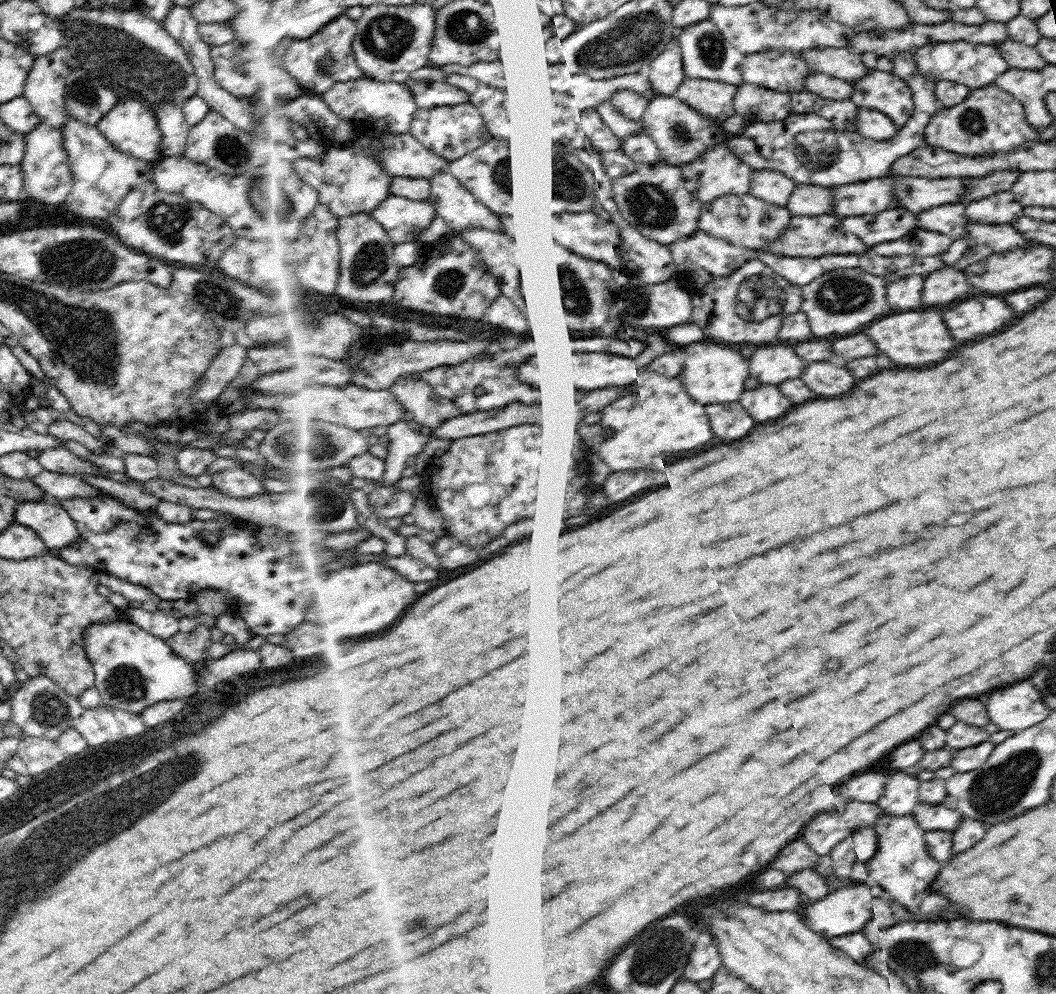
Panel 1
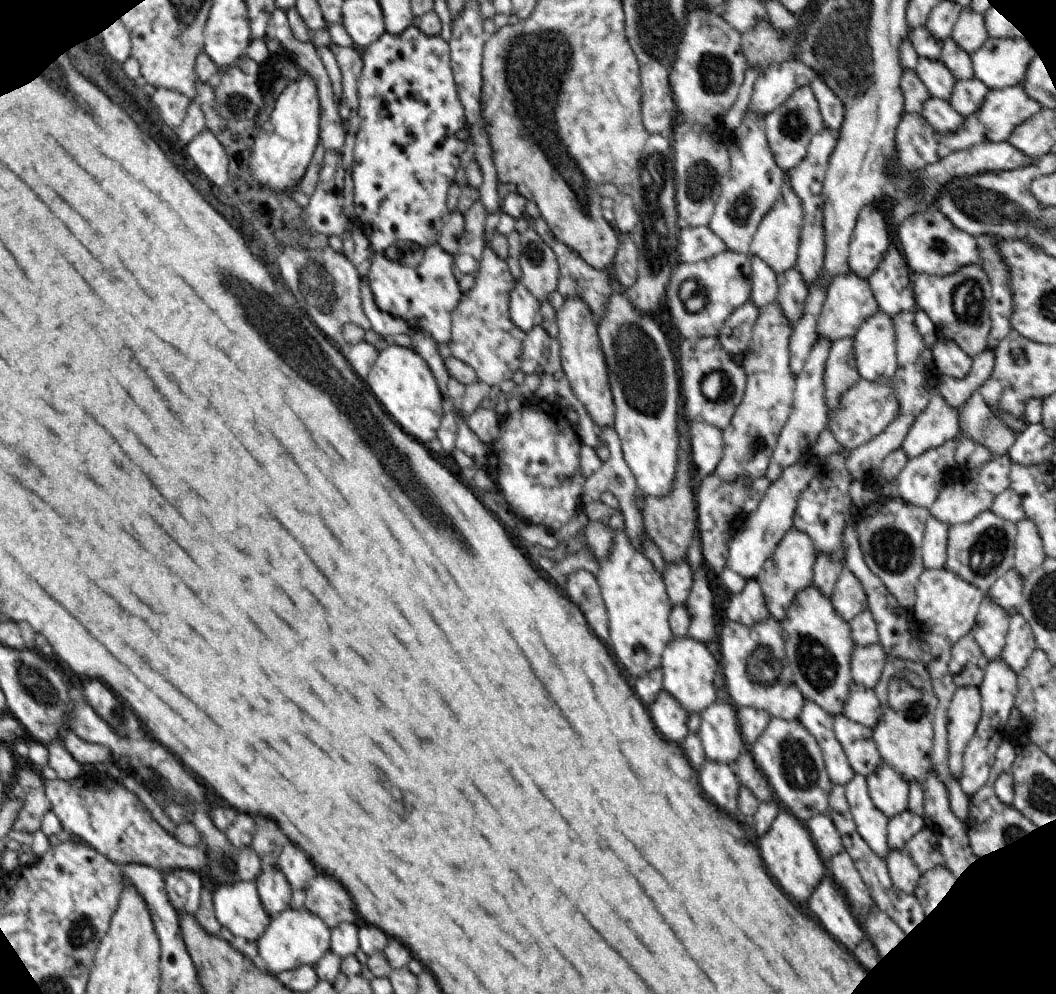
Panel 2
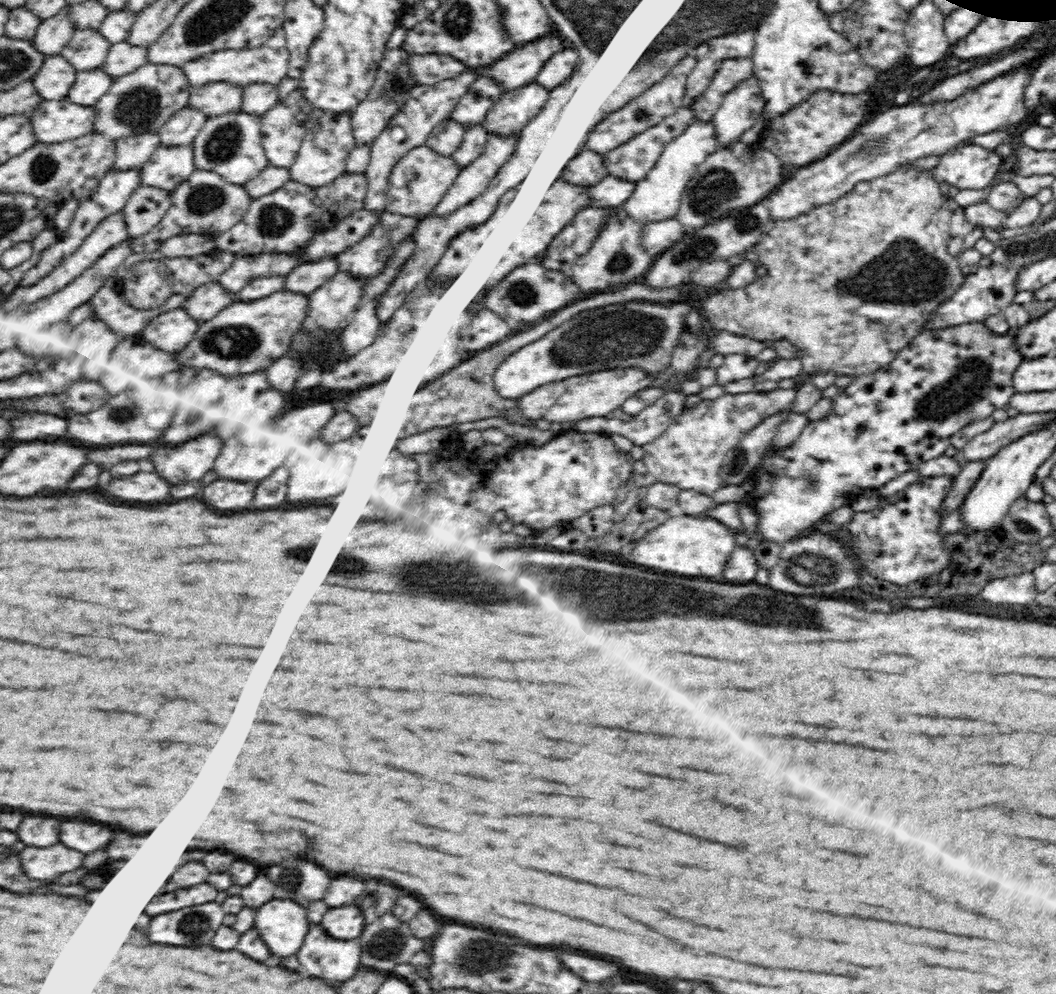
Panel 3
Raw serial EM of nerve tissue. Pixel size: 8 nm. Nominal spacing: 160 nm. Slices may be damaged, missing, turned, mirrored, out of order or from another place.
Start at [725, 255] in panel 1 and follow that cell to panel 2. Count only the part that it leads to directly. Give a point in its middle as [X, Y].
[784, 577]

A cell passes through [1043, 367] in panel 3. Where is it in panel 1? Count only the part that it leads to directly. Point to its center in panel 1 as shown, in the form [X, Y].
[21, 543]

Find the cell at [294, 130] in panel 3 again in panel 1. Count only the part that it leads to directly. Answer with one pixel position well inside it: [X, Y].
[668, 72]

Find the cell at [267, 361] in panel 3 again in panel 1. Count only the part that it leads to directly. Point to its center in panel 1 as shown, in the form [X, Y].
[808, 236]

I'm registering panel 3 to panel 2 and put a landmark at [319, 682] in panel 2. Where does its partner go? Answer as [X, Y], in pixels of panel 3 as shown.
[488, 774]

